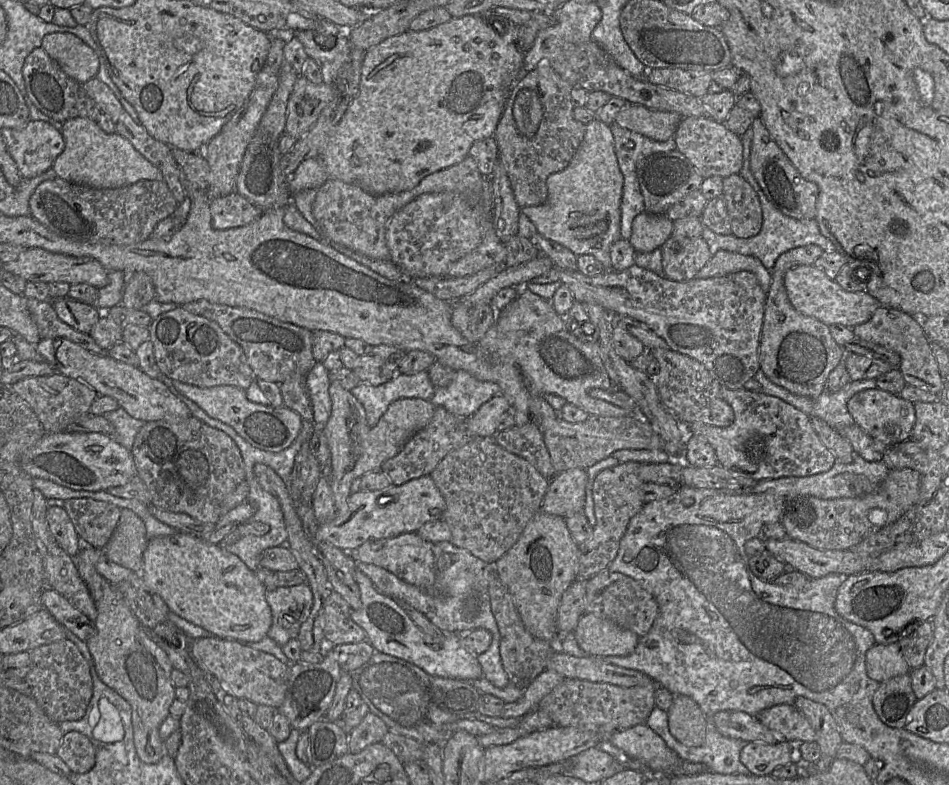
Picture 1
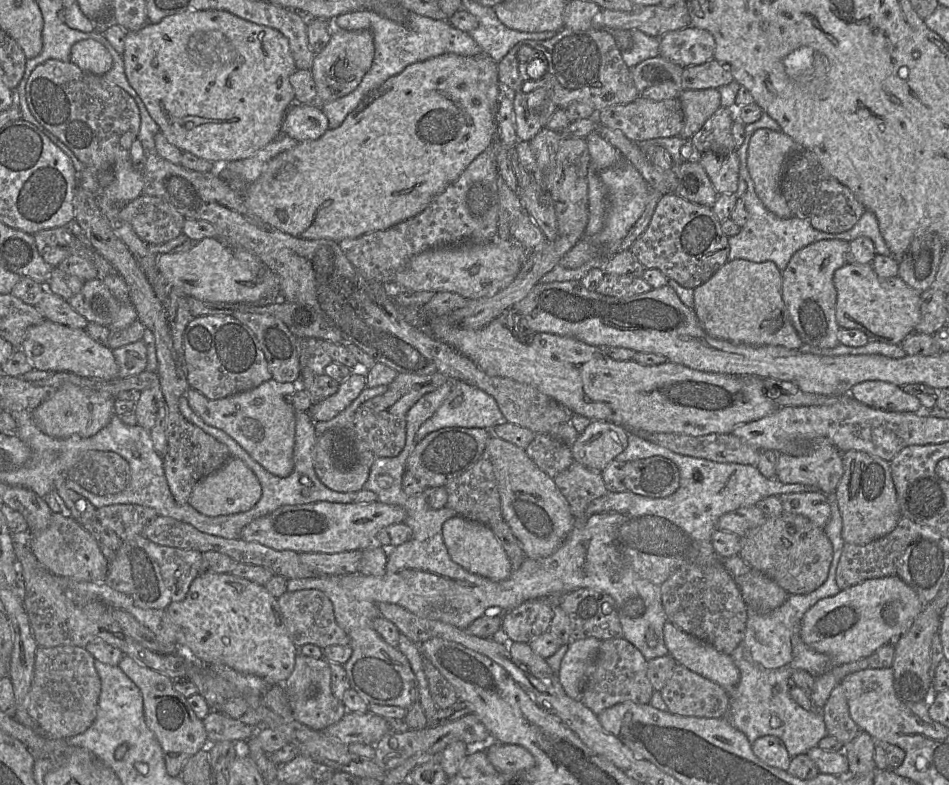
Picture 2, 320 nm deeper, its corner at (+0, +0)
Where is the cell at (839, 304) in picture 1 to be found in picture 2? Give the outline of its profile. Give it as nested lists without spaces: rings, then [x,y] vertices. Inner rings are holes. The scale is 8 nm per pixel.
[[[848,264],[837,269],[833,276],[833,283],[837,291],[836,321],[840,328],[858,329],[863,331],[870,341],[879,341],[889,344],[901,342],[914,333],[921,313],[921,293],[907,285],[899,276],[881,278],[869,264]]]

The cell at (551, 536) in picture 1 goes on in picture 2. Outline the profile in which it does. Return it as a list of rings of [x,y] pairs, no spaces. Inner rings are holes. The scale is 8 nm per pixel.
[[[492,434],[485,455],[491,461],[497,479],[503,519],[510,526],[525,556],[531,559],[550,556],[565,541],[574,525],[575,518],[567,499],[554,479],[531,460],[525,449]]]

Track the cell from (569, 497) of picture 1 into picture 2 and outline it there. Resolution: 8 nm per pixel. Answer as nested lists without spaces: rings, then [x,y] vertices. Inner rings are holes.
[[[592,420],[570,446],[573,459],[590,469],[602,472],[627,448],[628,434],[621,425]]]

